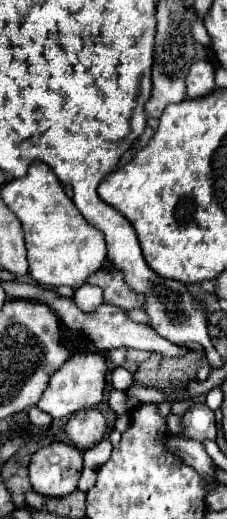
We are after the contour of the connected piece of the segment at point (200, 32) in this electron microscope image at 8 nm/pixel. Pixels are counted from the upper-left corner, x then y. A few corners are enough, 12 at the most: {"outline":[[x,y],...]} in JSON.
{"outline":[[197,19],[192,27],[196,42],[209,47],[210,37],[202,19]]}

